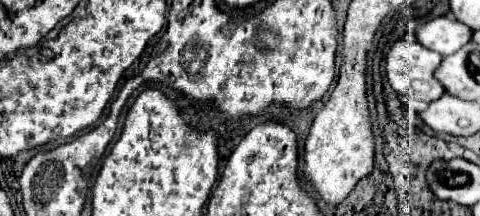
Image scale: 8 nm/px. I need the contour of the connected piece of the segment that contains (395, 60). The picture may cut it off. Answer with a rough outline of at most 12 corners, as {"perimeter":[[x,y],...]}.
{"perimeter":[[415,34],[387,54],[387,78],[397,94],[429,104],[445,92],[435,78],[437,52]]}

